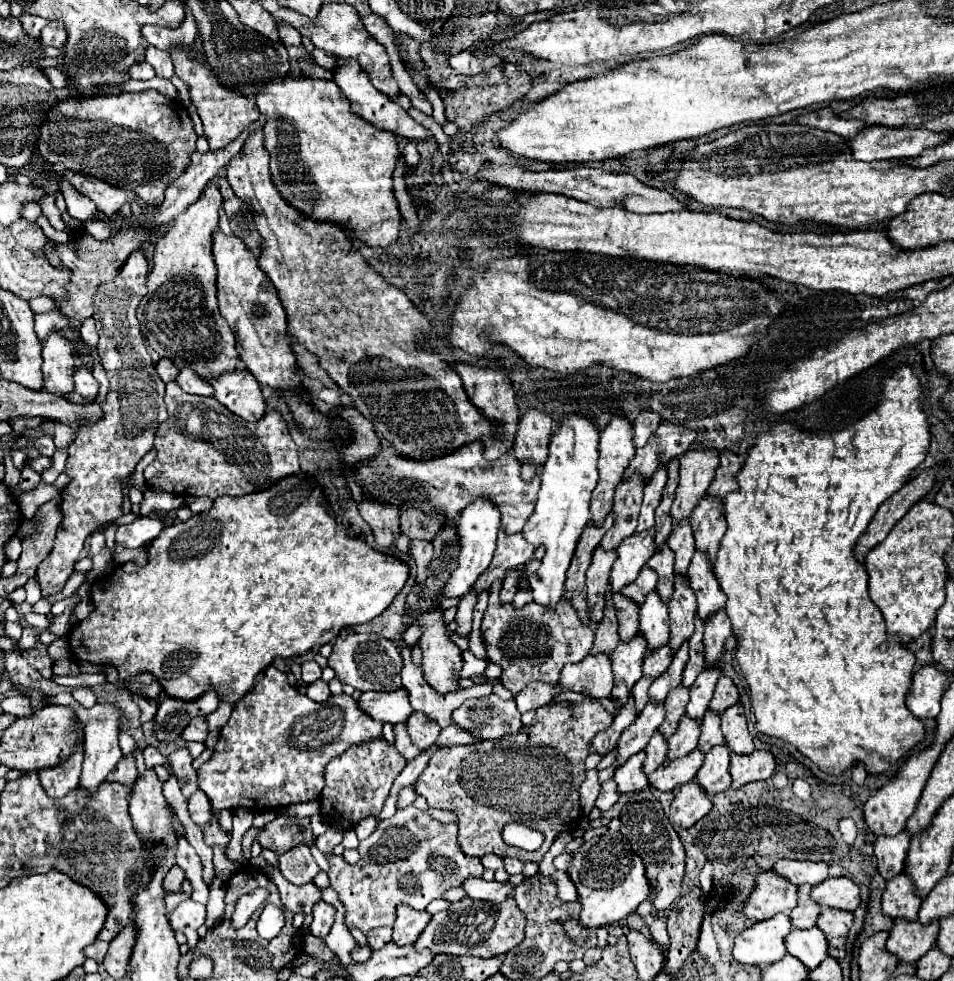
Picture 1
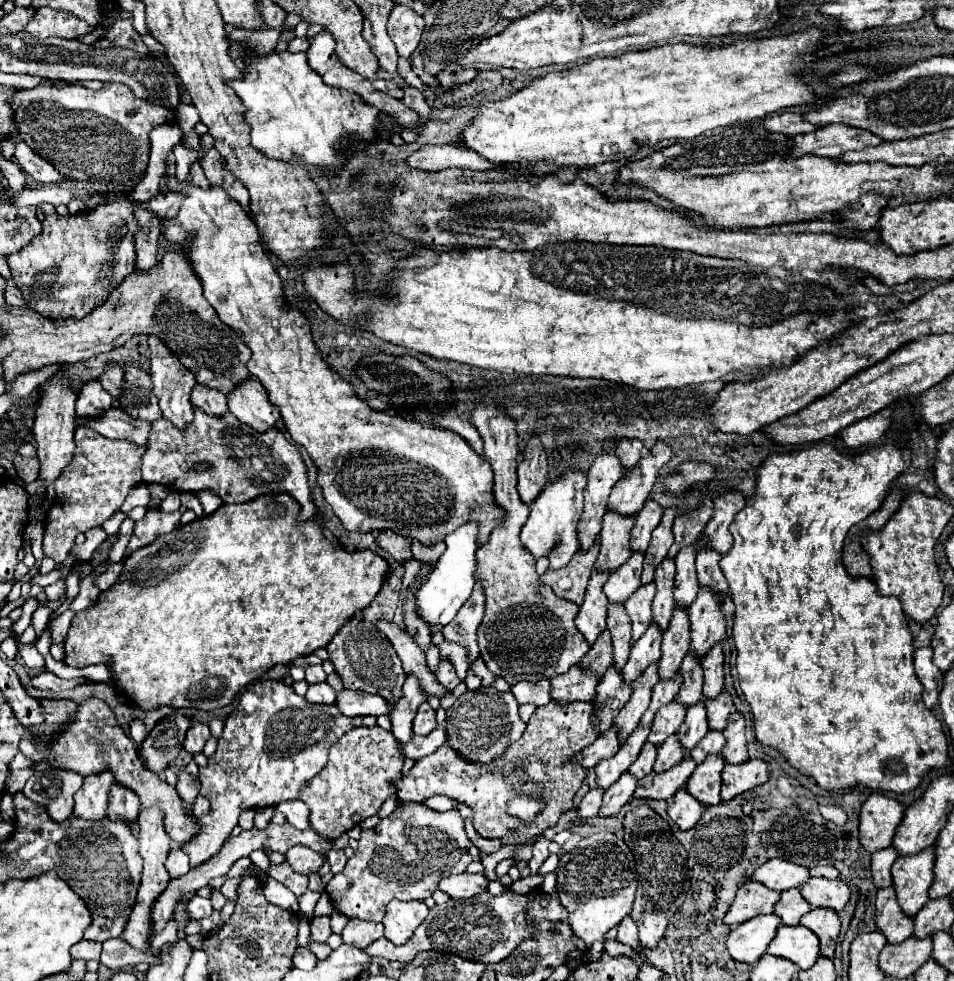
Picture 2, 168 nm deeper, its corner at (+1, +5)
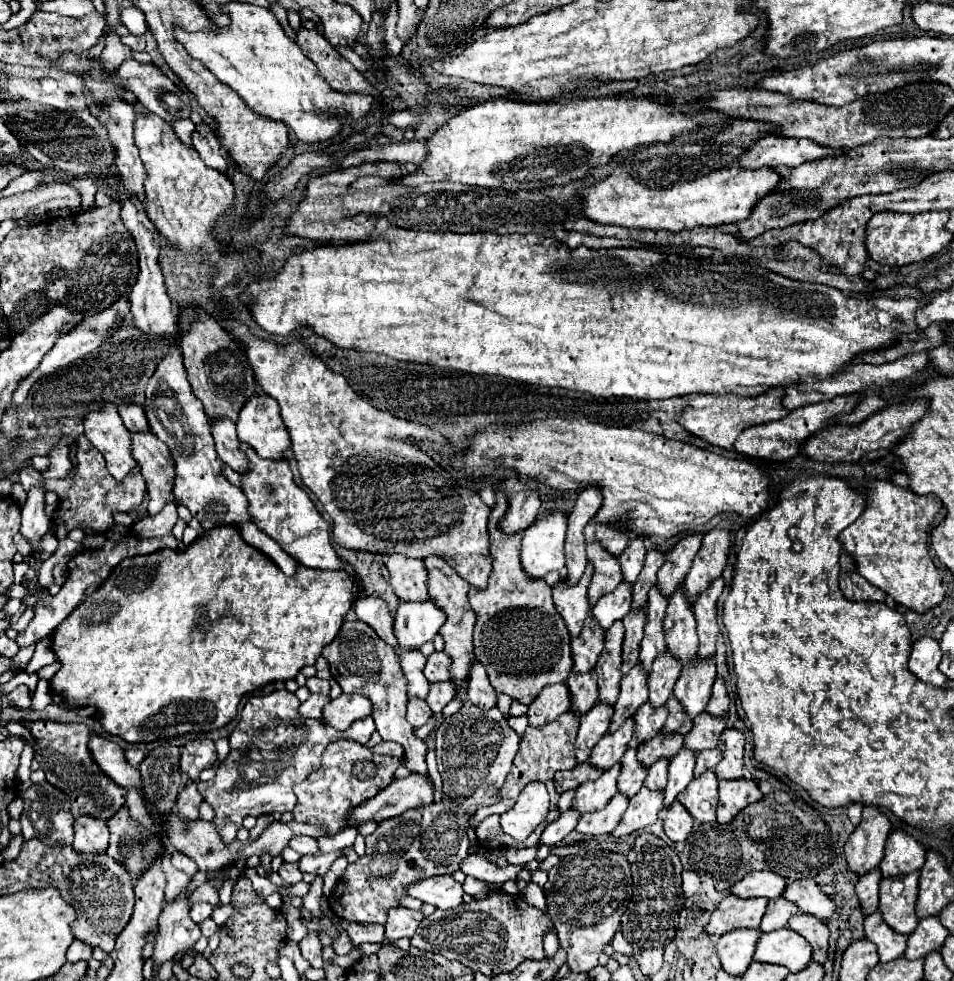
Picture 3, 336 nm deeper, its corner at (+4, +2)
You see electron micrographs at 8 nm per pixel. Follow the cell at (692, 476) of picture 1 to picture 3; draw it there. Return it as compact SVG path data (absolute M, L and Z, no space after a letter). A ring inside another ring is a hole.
M685 536L677 542L677 546L665 554L665 564L657 574L657 588L665 598L669 598L675 590L679 590L691 570L693 558L701 546L701 536Z

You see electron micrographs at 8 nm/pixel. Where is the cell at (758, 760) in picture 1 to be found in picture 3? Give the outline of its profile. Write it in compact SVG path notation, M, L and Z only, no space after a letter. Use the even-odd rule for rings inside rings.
M733 780L733 782L719 782L719 808L717 808L717 822L729 824L735 816L749 804L763 798L757 784L753 780Z

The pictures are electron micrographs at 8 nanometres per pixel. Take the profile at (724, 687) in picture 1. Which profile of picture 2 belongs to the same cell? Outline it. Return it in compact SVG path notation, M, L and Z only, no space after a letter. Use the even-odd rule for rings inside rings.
M722 691L718 697L706 699L704 705L706 705L706 711L708 711L710 729L724 729L728 715L734 711L734 703L732 703L730 693Z

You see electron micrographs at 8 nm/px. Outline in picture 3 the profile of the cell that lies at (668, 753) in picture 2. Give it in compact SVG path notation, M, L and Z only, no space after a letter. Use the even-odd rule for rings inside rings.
M661 758L661 762L655 762L645 778L645 786L649 790L665 790L667 784L667 766L669 762L665 762L665 758Z

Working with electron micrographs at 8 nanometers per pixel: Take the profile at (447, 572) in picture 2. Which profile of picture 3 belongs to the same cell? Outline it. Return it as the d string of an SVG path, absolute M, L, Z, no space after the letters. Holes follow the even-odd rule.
M401 602L395 614L393 632L399 648L409 652L421 648L425 642L433 640L445 622L443 610L429 602Z

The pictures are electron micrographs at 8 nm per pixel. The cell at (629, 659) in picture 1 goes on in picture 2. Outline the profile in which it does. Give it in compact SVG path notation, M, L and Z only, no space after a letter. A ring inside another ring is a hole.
M610 665L606 669L606 673L602 675L600 689L596 689L596 697L594 697L600 733L604 733L608 727L612 727L614 717L626 705L630 695L632 695L632 683L624 681L622 673L616 671L614 665Z

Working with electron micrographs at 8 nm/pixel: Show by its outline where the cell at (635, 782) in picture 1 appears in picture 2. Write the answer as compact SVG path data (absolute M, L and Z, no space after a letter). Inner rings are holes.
M630 771L622 773L620 779L606 789L604 803L602 803L602 809L600 809L598 815L606 815L608 817L608 815L620 813L620 809L632 799L636 783L638 783L638 779Z

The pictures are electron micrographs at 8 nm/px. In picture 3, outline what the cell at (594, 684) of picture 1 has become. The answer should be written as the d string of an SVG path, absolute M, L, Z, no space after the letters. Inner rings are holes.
M565 684L545 686L545 690L541 690L541 694L537 694L537 698L529 704L527 710L529 726L543 726L561 716L563 712L569 712L569 708L571 708L571 698L569 698L569 688Z

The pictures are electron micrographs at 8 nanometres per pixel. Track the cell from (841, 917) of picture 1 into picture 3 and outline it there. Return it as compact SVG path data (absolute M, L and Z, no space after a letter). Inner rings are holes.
M797 914L789 918L789 928L801 934L813 948L813 960L819 964L825 964L827 960L827 940L829 940L829 930L827 926L809 914Z

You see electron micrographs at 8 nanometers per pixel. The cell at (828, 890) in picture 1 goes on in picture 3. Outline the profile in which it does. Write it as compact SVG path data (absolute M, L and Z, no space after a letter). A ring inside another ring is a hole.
M811 878L789 882L785 892L783 892L783 898L787 898L793 904L797 904L801 912L817 916L821 920L829 918L835 912L833 898L825 896L821 886L817 882L813 882Z

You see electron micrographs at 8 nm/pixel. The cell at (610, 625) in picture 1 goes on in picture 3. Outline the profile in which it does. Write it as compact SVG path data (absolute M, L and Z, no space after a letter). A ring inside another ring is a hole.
M569 674L567 678L571 694L571 712L583 716L597 702L597 676L593 674Z

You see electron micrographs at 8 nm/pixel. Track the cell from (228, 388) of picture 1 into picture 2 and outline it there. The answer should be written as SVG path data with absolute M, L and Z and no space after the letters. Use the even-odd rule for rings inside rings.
M254 375L240 381L228 393L228 409L232 415L236 415L236 419L254 427L256 431L266 431L280 419L278 407L268 401L268 393Z

